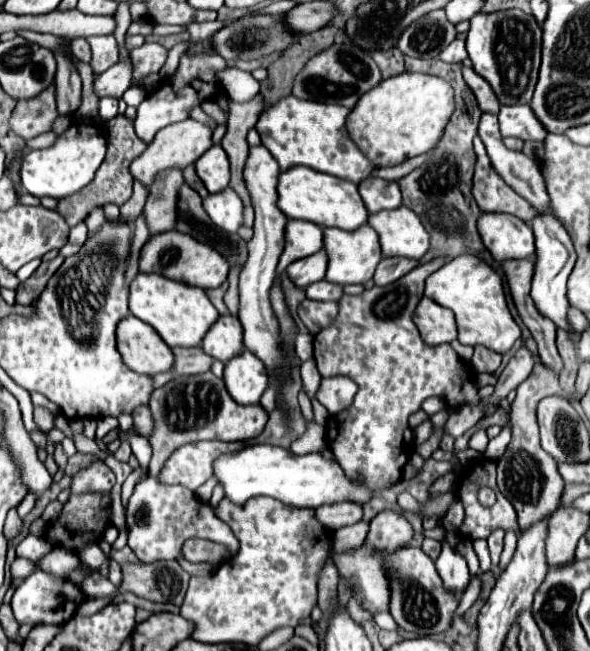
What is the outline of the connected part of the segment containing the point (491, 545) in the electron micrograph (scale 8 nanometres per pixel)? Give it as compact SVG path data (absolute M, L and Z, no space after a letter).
M498 529L498 531L492 531L492 535L488 537L488 549L490 549L490 557L492 557L492 563L498 565L500 561L500 553L502 553L502 543L504 541L504 529Z

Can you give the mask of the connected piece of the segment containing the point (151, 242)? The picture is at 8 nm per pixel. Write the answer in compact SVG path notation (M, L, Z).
M166 231L150 237L140 253L140 273L158 273L174 281L182 281L200 289L216 289L226 281L228 261L212 247L198 243L196 239L182 235L178 231Z

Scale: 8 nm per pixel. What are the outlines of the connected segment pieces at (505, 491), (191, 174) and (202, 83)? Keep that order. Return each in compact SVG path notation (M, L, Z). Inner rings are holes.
M542 363L534 367L530 377L522 381L516 389L516 401L512 403L512 441L506 449L506 453L498 459L498 489L500 493L510 499L518 513L518 527L520 533L538 523L540 519L548 517L552 511L560 507L560 499L564 493L564 479L558 471L556 461L540 447L540 435L538 435L538 423L536 423L536 405L540 399L548 395L560 393L558 375L550 369L546 369Z
M188 165L188 167L184 169L184 181L186 181L186 183L192 187L192 189L196 189L196 191L202 195L202 199L206 199L206 197L208 197L208 191L206 191L204 183L200 181L200 177L196 175L194 165Z
M216 53L212 55L182 55L180 65L176 69L176 73L170 79L160 81L160 89L150 93L138 107L138 115L134 119L134 127L140 139L144 139L146 143L150 143L154 139L154 135L176 121L182 121L188 117L190 107L200 105L204 101L204 97L216 99L216 95L220 93L220 83L216 79L216 71L226 69L226 61L222 57L218 57Z

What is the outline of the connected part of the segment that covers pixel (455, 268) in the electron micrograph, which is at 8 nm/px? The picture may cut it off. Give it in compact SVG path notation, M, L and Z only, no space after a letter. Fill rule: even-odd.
M460 255L444 263L426 281L426 297L454 311L458 325L458 341L462 345L484 345L496 353L506 353L520 337L520 327L506 305L500 275L474 255Z

